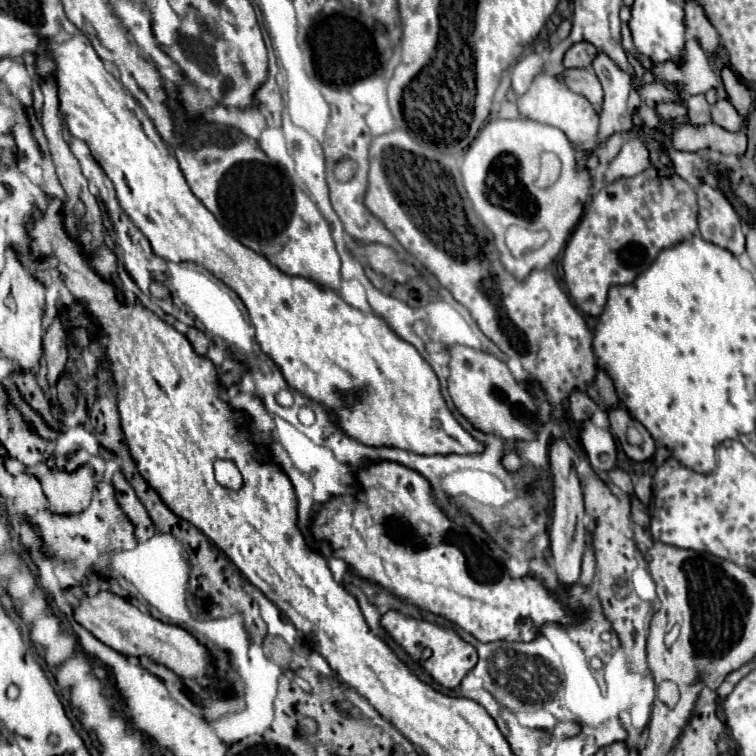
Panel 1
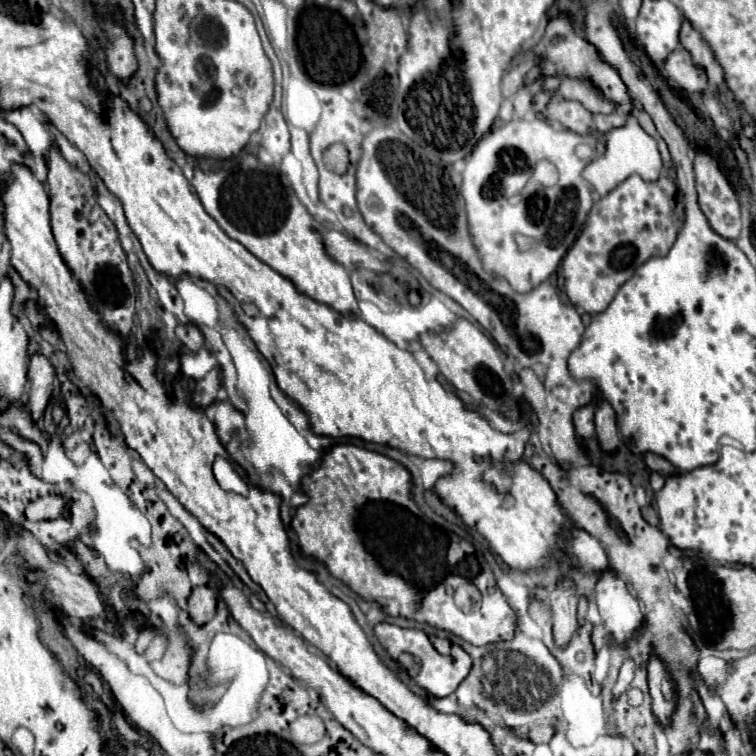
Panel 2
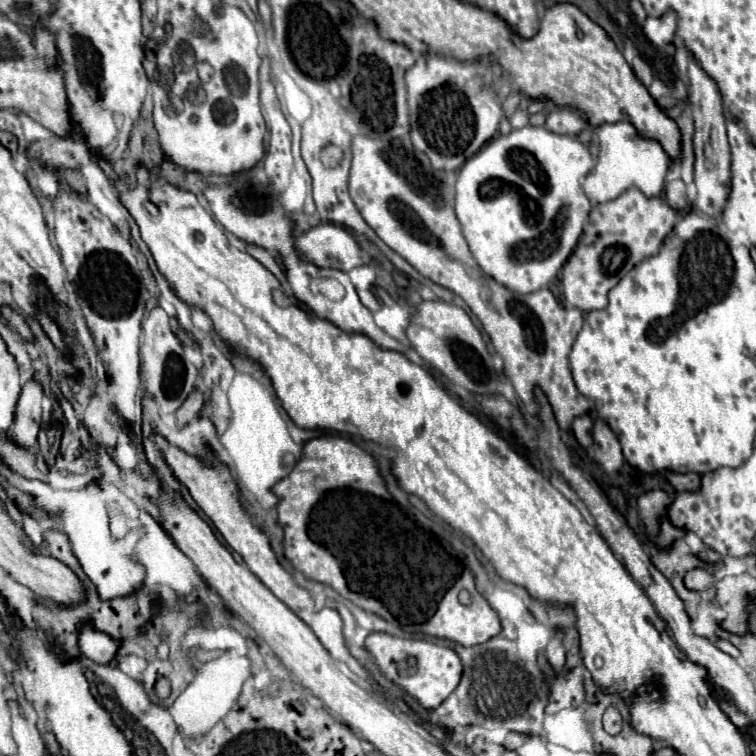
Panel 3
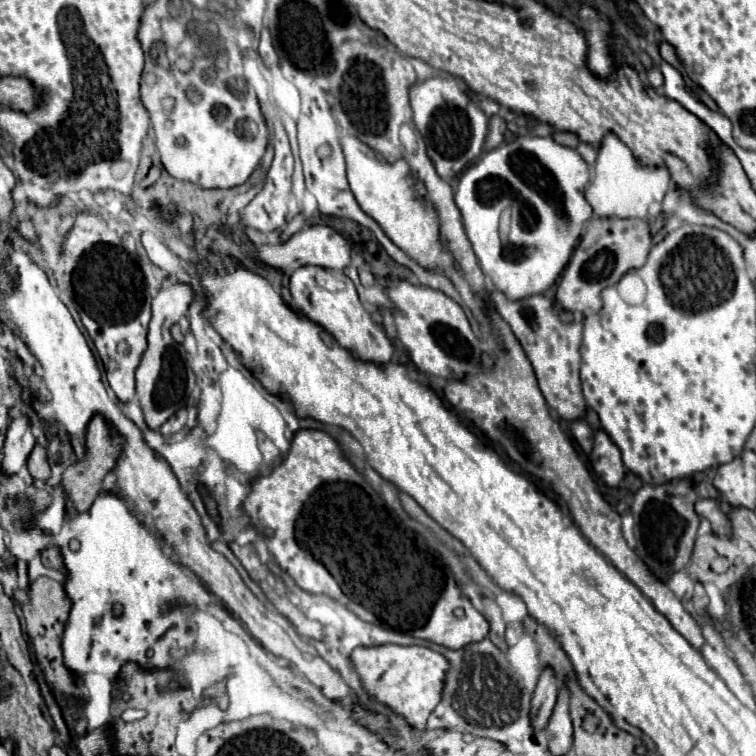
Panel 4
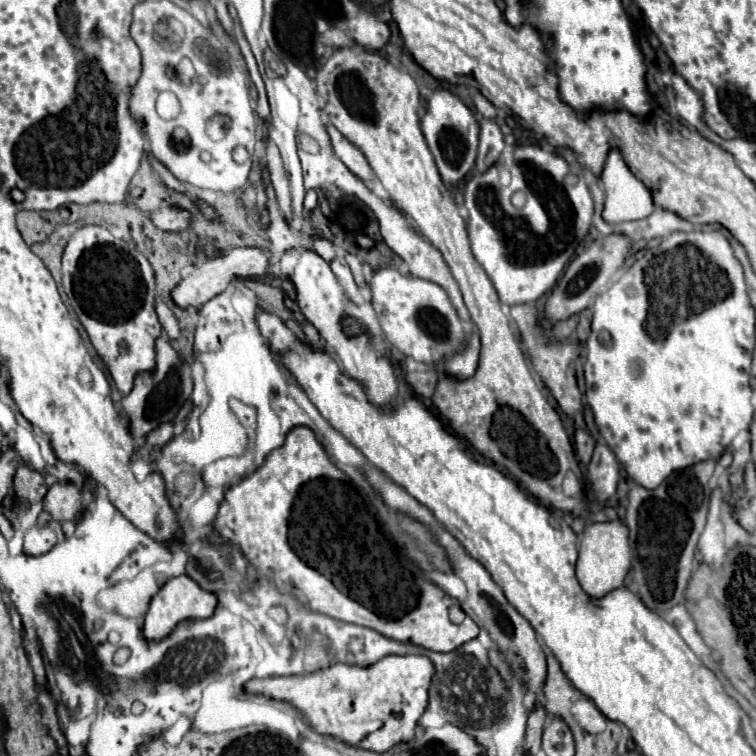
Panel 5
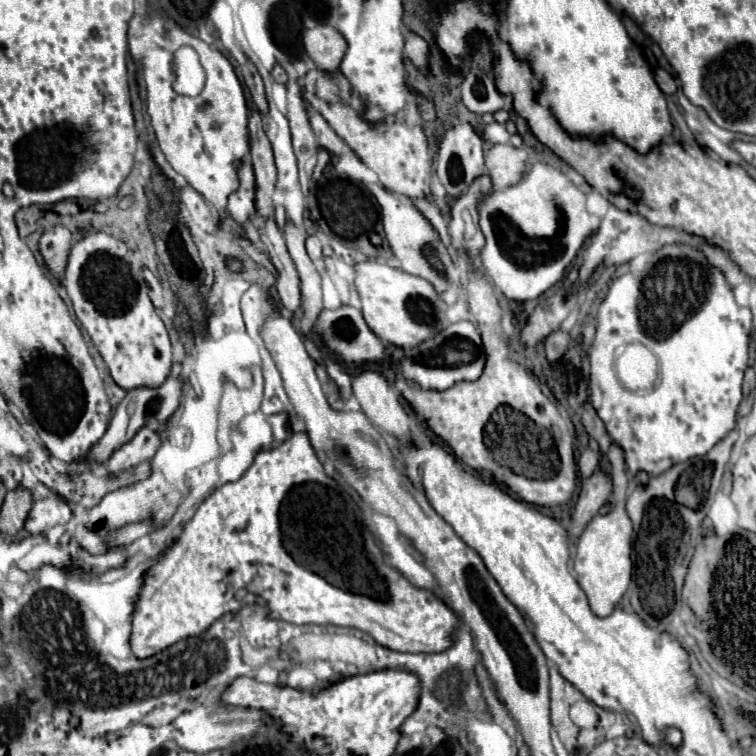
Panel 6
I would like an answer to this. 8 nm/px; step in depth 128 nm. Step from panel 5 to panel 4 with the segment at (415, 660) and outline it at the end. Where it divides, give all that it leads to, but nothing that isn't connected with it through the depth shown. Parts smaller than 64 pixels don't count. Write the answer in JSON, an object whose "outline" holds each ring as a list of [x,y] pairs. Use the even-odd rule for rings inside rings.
{"outline":[[[362,646],[352,652],[352,662],[364,682],[364,688],[378,702],[388,704],[414,728],[422,730],[426,726],[428,716],[440,702],[444,690],[444,676],[448,672],[448,660],[440,652],[434,652],[426,646]]]}

